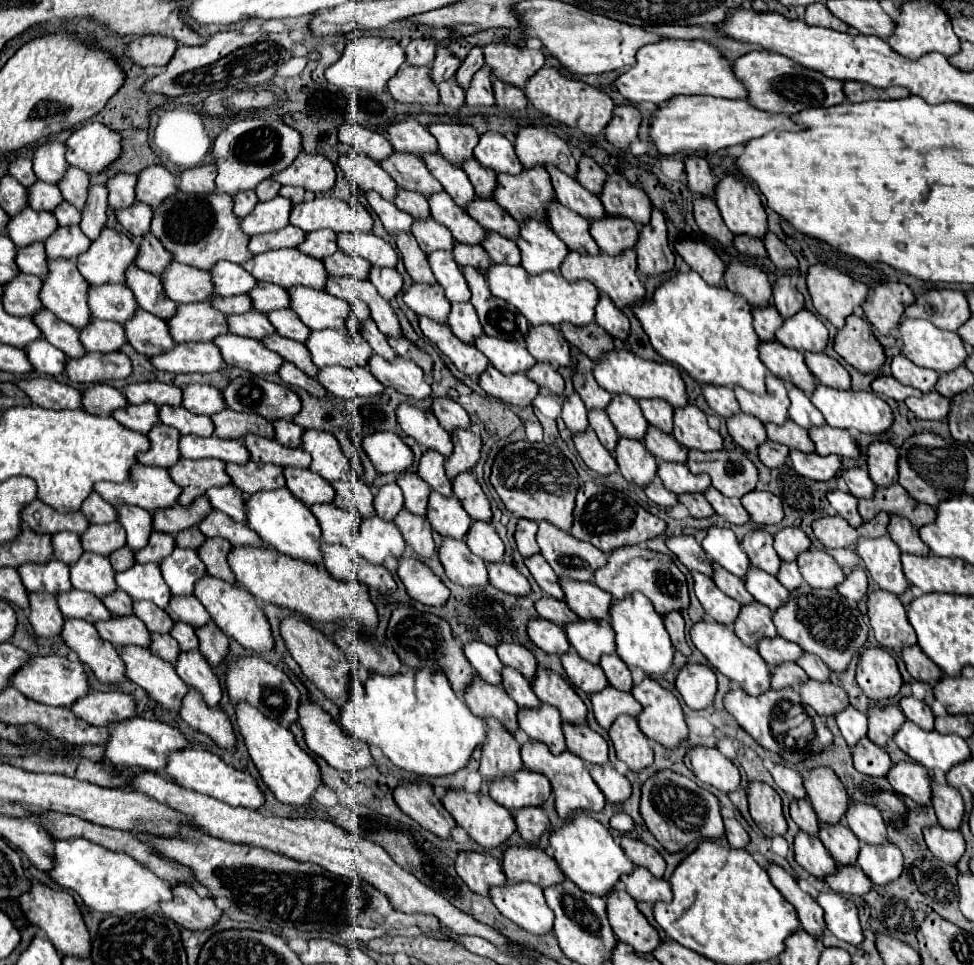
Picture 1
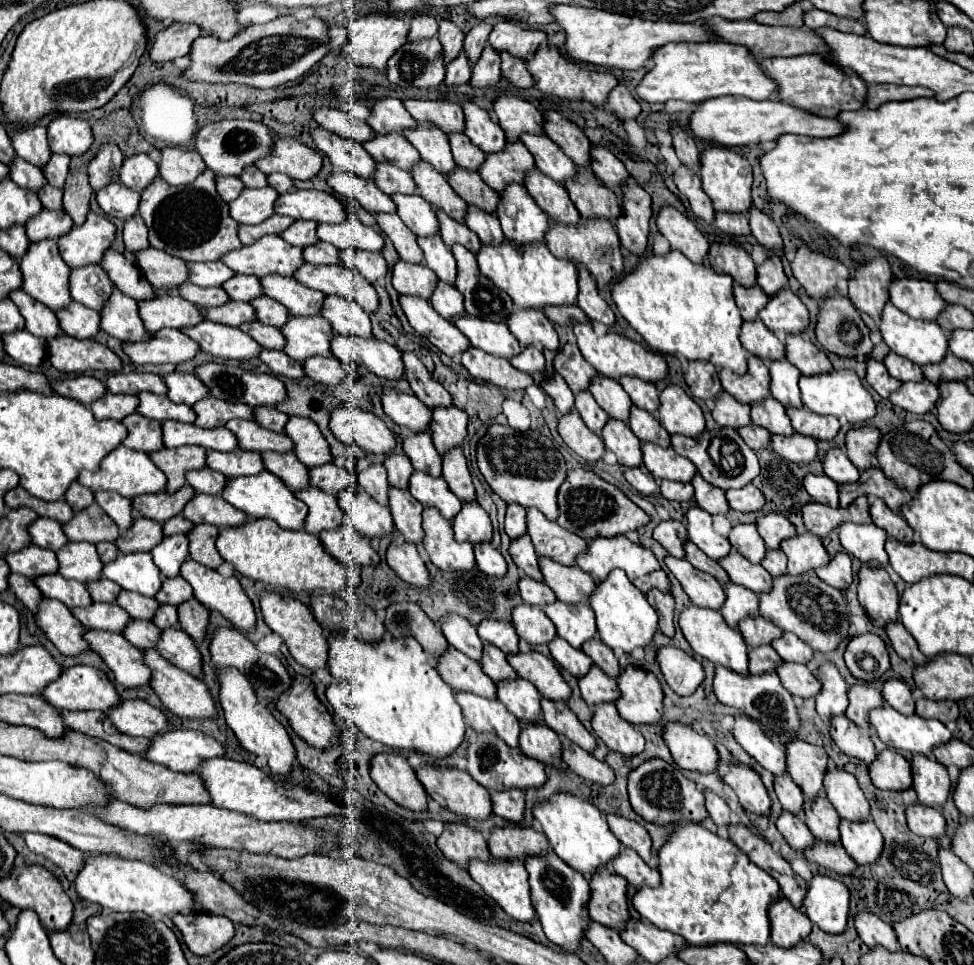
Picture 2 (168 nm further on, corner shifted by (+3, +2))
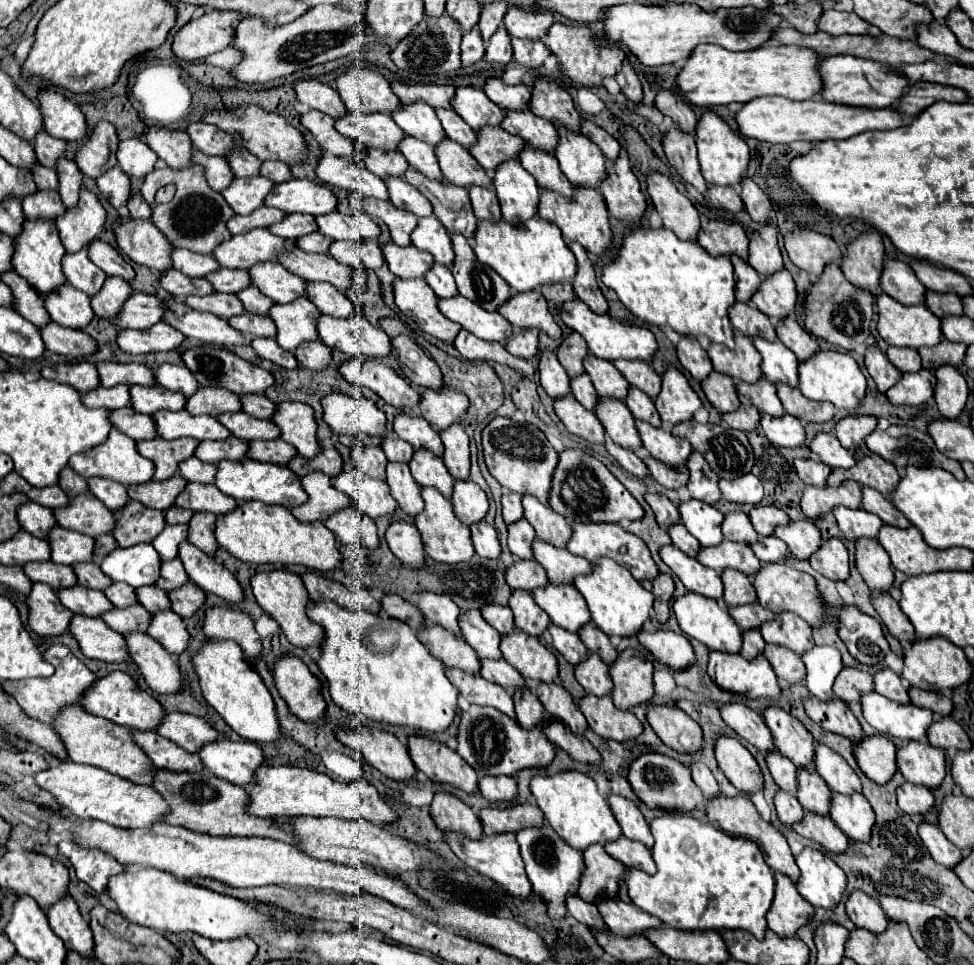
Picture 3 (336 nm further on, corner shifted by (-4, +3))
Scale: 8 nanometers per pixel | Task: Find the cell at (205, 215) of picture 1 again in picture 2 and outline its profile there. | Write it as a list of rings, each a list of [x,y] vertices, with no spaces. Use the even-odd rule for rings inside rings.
[[[206,170],[196,178],[196,182],[188,186],[168,186],[162,178],[156,178],[140,198],[140,216],[144,218],[148,230],[150,230],[150,246],[164,250],[176,258],[182,258],[186,262],[208,262],[208,260],[220,260],[224,254],[242,248],[242,242],[238,240],[238,222],[230,216],[228,204],[218,196],[216,192],[216,180],[212,170]]]

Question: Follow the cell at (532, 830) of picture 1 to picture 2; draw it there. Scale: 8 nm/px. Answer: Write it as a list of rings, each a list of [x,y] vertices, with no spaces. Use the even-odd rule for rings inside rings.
[[[506,790],[506,792],[492,794],[492,810],[496,816],[502,816],[504,820],[508,820],[512,824],[522,824],[524,810],[526,810],[524,792],[522,790]]]

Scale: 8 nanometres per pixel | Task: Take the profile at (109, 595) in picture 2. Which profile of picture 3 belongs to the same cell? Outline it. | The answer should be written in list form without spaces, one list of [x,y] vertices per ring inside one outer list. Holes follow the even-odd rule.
[[[89,561],[89,563],[79,563],[73,565],[73,571],[77,575],[79,585],[89,587],[89,589],[97,589],[97,591],[105,591],[107,585],[111,585],[111,579],[107,575],[103,575],[103,571],[97,567],[97,563]]]

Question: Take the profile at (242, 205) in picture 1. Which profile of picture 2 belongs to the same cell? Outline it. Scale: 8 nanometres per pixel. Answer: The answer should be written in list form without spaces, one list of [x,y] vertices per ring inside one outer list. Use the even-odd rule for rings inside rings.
[[[228,176],[228,178],[216,178],[216,188],[224,202],[232,202],[236,200],[236,196],[240,196],[240,192],[244,190],[244,184],[240,182],[240,178]]]

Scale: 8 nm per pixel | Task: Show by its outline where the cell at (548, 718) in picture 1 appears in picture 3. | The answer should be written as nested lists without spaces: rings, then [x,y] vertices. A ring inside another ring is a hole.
[[[481,659],[481,677],[503,685],[509,693],[525,687],[525,681],[519,671],[515,671],[505,659]]]

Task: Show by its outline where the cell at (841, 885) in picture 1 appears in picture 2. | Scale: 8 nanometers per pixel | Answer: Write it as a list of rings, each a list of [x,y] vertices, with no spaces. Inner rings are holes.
[[[816,840],[816,844],[812,848],[804,850],[804,856],[808,862],[814,862],[840,876],[852,874],[858,868],[856,862],[846,854],[846,850],[840,844],[826,844],[826,842]]]

